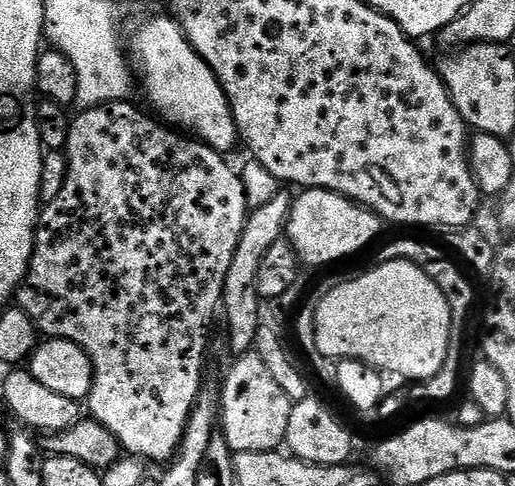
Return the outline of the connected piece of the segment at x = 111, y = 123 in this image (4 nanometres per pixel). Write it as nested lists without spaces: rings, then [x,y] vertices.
[[[131,102],[103,104],[100,108],[88,108],[78,114],[79,117],[76,115],[72,119],[69,142],[65,149],[65,186],[61,186],[61,194],[57,194],[57,198],[53,198],[53,202],[46,204],[39,213],[35,249],[31,255],[31,265],[27,267],[27,276],[17,289],[17,307],[29,314],[36,329],[44,337],[68,340],[85,350],[95,375],[91,393],[85,401],[86,411],[87,408],[91,411],[88,412],[90,419],[104,427],[124,453],[144,462],[167,462],[179,450],[189,414],[205,383],[203,355],[207,352],[207,327],[211,319],[217,316],[217,309],[223,299],[223,283],[229,274],[229,262],[233,262],[237,242],[241,242],[243,227],[249,215],[245,186],[240,173],[223,161],[226,160],[224,153],[215,152],[207,144],[164,126],[158,119],[150,120],[141,109],[134,108]]]

